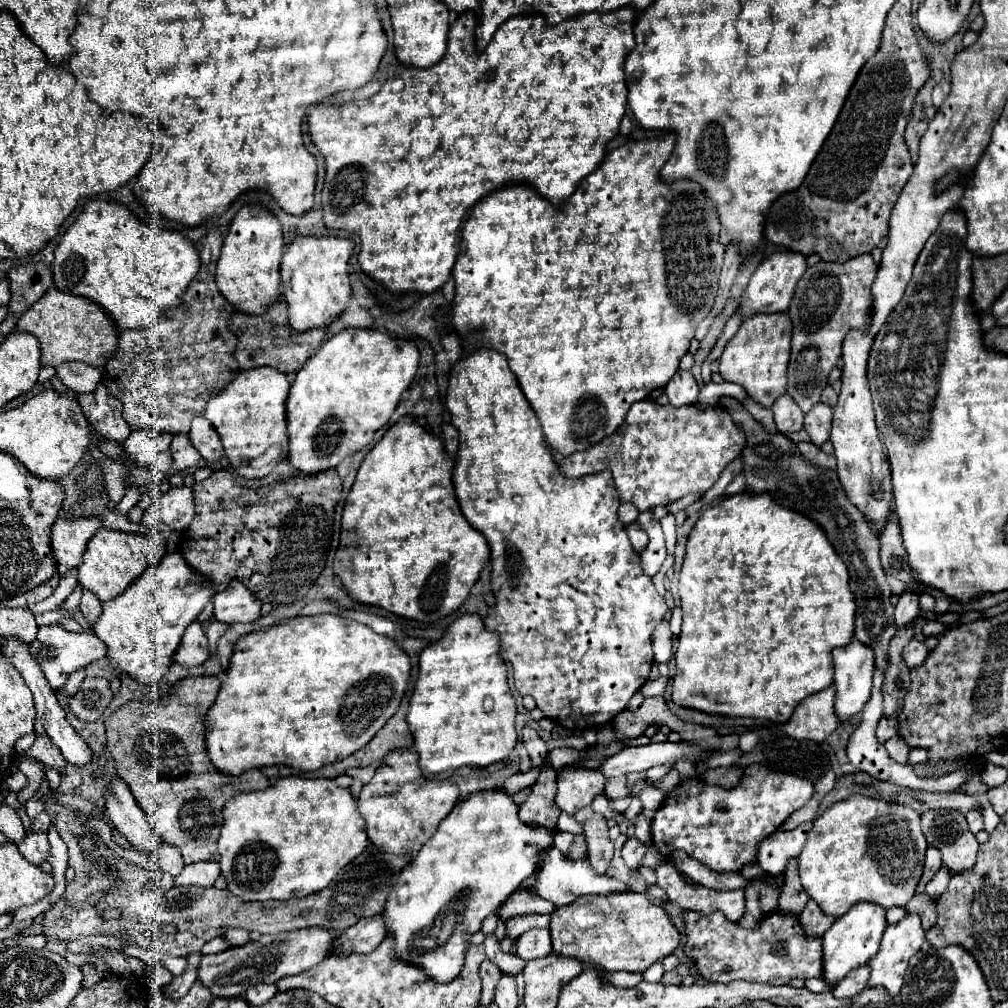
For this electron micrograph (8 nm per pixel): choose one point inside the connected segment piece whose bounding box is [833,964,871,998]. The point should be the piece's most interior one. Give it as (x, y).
(856, 980)

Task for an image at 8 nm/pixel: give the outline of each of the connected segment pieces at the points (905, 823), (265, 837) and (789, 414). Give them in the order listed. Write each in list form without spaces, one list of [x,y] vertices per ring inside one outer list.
[[[853,794],[849,800],[837,802],[829,806],[815,822],[807,836],[807,842],[799,854],[799,878],[819,908],[829,916],[843,916],[857,902],[875,902],[879,906],[893,908],[905,906],[919,884],[923,874],[923,858],[925,858],[927,842],[921,832],[919,814],[903,804],[887,804],[883,800],[867,798],[861,794]]]
[[[281,778],[275,786],[259,792],[237,794],[223,810],[225,824],[219,838],[219,864],[227,880],[227,890],[247,902],[305,898],[329,886],[329,882],[355,860],[369,844],[365,822],[357,810],[349,788],[341,788],[327,778]]]
[[[783,394],[779,400],[775,400],[773,414],[775,414],[775,426],[783,434],[799,432],[803,428],[805,414],[799,410],[799,406],[787,394]]]

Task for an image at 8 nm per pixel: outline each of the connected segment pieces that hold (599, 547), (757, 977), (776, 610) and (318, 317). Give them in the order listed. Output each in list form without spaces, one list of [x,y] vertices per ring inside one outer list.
[[[477,350],[471,356],[459,358],[453,366],[449,390],[447,390],[447,408],[451,412],[451,422],[459,432],[459,452],[457,462],[453,470],[453,482],[455,482],[455,494],[459,498],[459,506],[463,510],[463,516],[475,530],[479,530],[491,548],[491,586],[493,596],[497,598],[495,606],[489,610],[489,616],[483,620],[485,628],[491,632],[497,632],[501,638],[501,650],[499,656],[513,664],[513,684],[515,690],[521,696],[533,696],[537,702],[537,708],[545,712],[549,720],[565,722],[571,720],[579,728],[589,726],[603,726],[611,722],[619,712],[627,708],[627,702],[631,696],[647,682],[651,666],[653,666],[653,650],[651,650],[651,632],[655,626],[663,620],[667,612],[665,598],[655,590],[653,580],[643,574],[639,554],[633,550],[625,526],[619,522],[617,510],[619,510],[619,496],[615,494],[615,484],[609,470],[601,470],[597,474],[589,474],[581,478],[567,478],[559,472],[559,466],[553,458],[553,450],[547,446],[539,420],[535,412],[531,410],[527,398],[523,398],[523,392],[519,390],[515,374],[507,366],[507,358],[495,350]]]
[[[683,912],[685,944],[683,954],[695,962],[699,974],[707,982],[761,982],[761,984],[789,984],[793,978],[821,978],[821,938],[805,938],[799,930],[797,916],[781,916],[773,912],[757,930],[745,930],[735,922],[723,918],[723,914],[697,914]]]
[[[735,494],[719,502],[717,506],[707,508],[701,518],[697,520],[689,542],[685,562],[679,574],[679,596],[681,596],[681,610],[683,610],[683,628],[679,634],[679,646],[675,652],[677,672],[671,686],[671,700],[677,706],[693,708],[707,714],[719,714],[729,718],[765,718],[771,722],[787,722],[795,710],[795,706],[811,694],[821,692],[823,688],[831,686],[833,682],[833,658],[831,650],[837,646],[847,646],[854,636],[856,600],[849,588],[849,574],[843,560],[835,554],[833,546],[827,542],[827,536],[819,526],[793,510],[787,510],[771,500],[769,494],[749,496],[749,494]]]
[[[301,236],[285,246],[285,250],[281,260],[281,284],[283,298],[289,306],[289,326],[299,334],[309,328],[327,328],[349,306],[351,286],[347,264],[353,252],[353,242],[349,238]]]

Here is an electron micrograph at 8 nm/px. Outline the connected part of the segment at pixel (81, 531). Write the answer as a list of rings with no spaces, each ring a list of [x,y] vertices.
[[[63,514],[59,516],[51,532],[51,556],[55,558],[59,578],[81,564],[87,542],[99,528],[99,518],[65,518]]]

